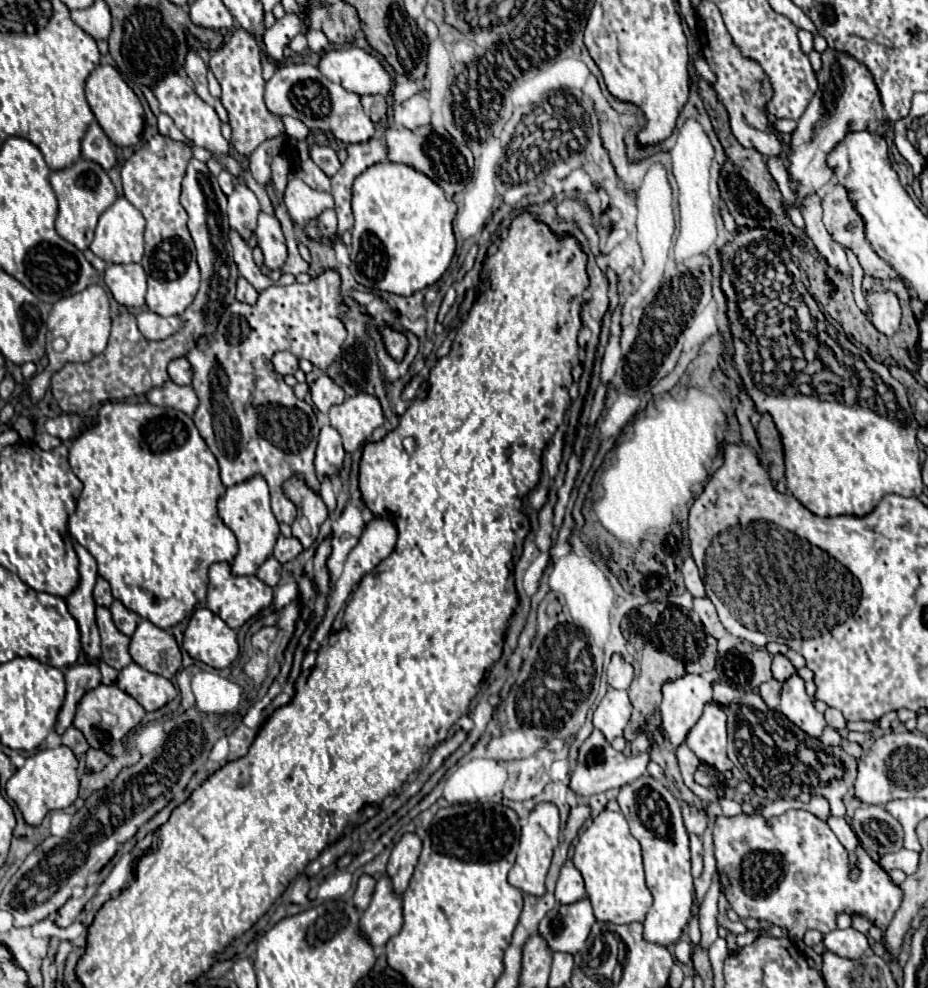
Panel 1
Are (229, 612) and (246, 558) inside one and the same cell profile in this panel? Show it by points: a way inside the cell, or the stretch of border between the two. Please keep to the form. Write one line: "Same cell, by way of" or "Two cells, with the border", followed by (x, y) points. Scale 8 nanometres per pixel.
Two cells, with the border (231, 563), (231, 573), (234, 576), (240, 577), (256, 575)

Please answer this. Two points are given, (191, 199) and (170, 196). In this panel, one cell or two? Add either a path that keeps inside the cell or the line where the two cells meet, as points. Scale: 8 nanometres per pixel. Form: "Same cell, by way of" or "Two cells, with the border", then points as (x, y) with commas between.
Two cells, with the border (196, 254), (195, 244), (187, 227), (189, 216), (180, 202), (182, 182), (184, 181), (184, 176), (186, 176), (188, 164), (192, 161), (193, 157)

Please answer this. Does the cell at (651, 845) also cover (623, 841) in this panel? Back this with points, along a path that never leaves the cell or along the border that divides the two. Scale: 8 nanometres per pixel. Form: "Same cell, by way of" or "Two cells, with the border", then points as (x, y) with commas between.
Two cells, with the border (621, 811), (628, 821), (630, 834), (640, 842), (642, 847), (645, 883), (653, 896), (652, 907), (648, 910), (643, 923)

